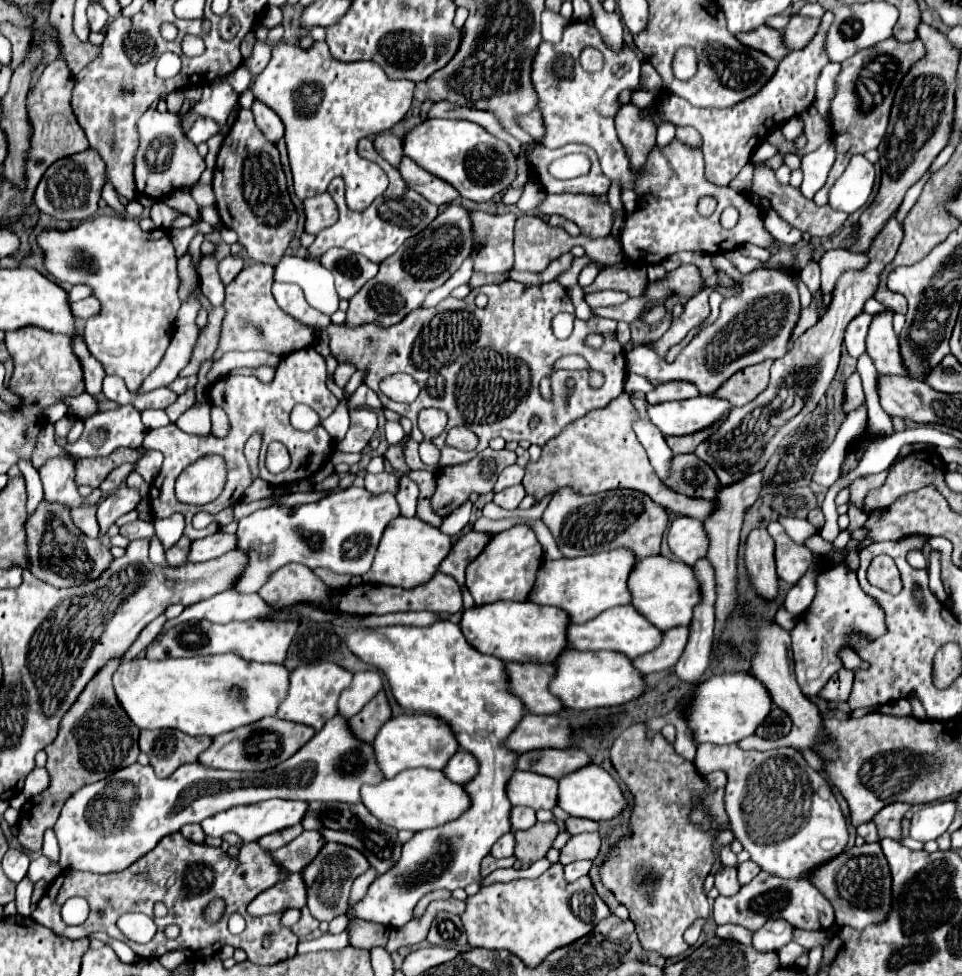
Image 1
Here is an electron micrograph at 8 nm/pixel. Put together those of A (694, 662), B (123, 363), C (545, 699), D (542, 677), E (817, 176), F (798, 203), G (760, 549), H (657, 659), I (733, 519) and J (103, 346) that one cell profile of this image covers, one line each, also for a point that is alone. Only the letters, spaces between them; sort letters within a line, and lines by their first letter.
A
B J
C D
E
F
G
H
I

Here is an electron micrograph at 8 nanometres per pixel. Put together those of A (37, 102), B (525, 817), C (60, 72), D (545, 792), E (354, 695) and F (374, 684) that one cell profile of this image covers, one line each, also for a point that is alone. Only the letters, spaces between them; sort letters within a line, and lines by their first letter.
A C
B
D
E F

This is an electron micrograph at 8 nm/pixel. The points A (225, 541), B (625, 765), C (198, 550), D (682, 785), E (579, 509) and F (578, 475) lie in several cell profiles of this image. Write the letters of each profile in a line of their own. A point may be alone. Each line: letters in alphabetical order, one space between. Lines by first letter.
A C
B D
E
F

